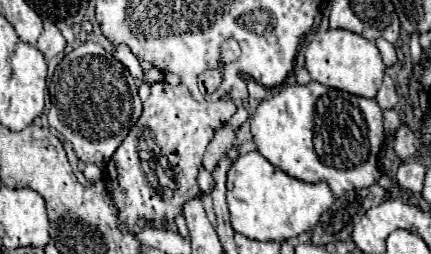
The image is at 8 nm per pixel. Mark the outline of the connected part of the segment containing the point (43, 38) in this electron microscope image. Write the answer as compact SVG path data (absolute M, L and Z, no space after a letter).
M46 23L42 35L40 35L38 43L36 43L36 47L44 53L46 59L50 59L50 57L54 57L54 55L58 55L58 53L64 53L64 49L66 49L66 39L62 37L62 33L60 33L60 29L58 29L56 25Z

